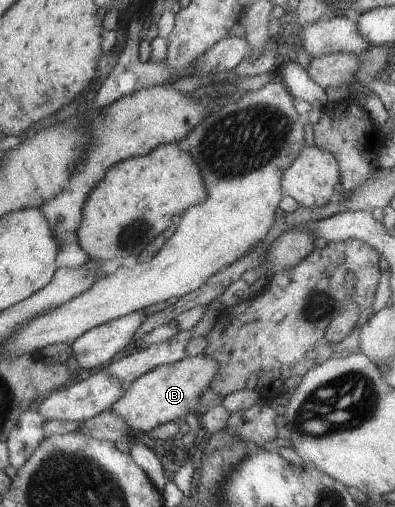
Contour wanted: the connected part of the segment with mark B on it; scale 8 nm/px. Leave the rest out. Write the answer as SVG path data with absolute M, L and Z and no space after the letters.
M202 354L186 356L174 363L156 366L134 380L126 388L125 394L118 398L109 410L120 416L133 434L146 434L155 427L179 419L187 413L195 414L200 396L207 390L216 370L217 363Z

